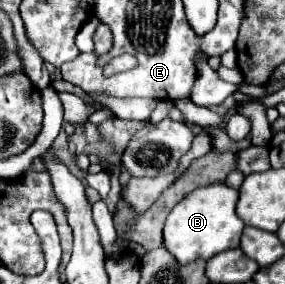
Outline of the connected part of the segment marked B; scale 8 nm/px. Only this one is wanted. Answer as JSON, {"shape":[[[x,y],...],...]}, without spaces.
{"shape":[[[215,182],[193,190],[185,196],[167,216],[163,228],[163,246],[179,264],[189,264],[195,260],[209,260],[215,254],[237,248],[245,224],[235,214],[239,192],[225,186],[225,182]]]}

